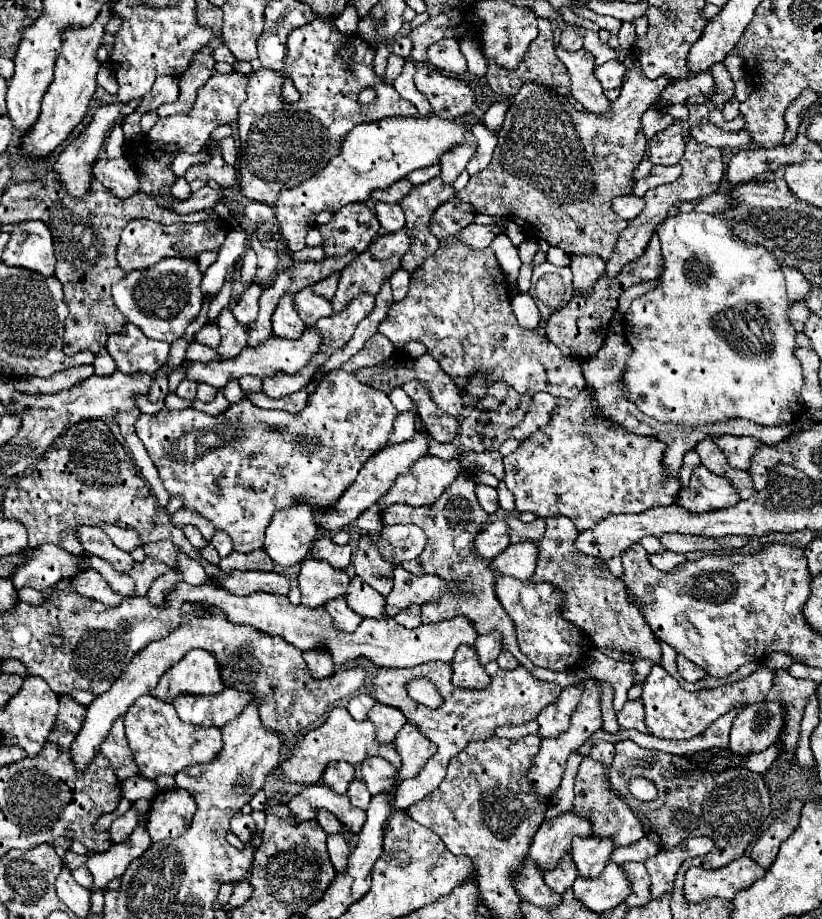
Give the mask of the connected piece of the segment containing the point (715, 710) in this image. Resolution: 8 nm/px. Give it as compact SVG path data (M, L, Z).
M655 664L643 682L643 694L641 694L641 702L645 706L645 724L651 730L651 734L657 738L689 740L697 734L703 734L719 716L729 712L733 706L763 702L771 686L773 686L773 672L767 666L761 666L757 672L753 672L743 680L723 684L711 690L687 692L677 684L673 676L667 674L667 670L663 670L663 666Z

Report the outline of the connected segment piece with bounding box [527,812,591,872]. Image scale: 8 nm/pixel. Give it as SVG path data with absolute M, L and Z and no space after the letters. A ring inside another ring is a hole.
M573 812L561 814L539 826L527 854L543 872L553 870L559 864L559 858L569 852L571 840L579 834L583 834L583 838L591 836L589 820L575 816Z

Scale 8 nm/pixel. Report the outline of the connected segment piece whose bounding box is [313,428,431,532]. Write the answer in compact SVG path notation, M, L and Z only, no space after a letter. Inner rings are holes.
M423 428L423 430L417 430L411 440L407 440L407 442L403 442L403 444L385 446L383 450L379 450L377 454L373 454L373 456L367 460L367 464L363 466L363 470L359 470L357 480L347 488L347 492L339 498L339 502L337 502L331 510L327 510L327 512L313 512L313 514L315 514L315 522L317 522L323 530L331 530L331 532L337 532L337 530L349 526L351 522L355 522L355 518L357 518L359 514L363 514L369 506L377 504L377 502L389 492L389 488L393 486L393 482L395 482L397 476L405 474L405 472L413 466L415 460L427 456L429 440L431 440L431 434L427 432L427 428Z

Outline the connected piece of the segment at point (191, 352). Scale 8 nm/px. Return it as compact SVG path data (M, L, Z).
M193 340L193 342L187 346L185 358L187 358L187 360L197 360L197 362L211 362L211 360L217 358L217 354L215 354L213 348L209 348L209 346L199 344L199 342Z

